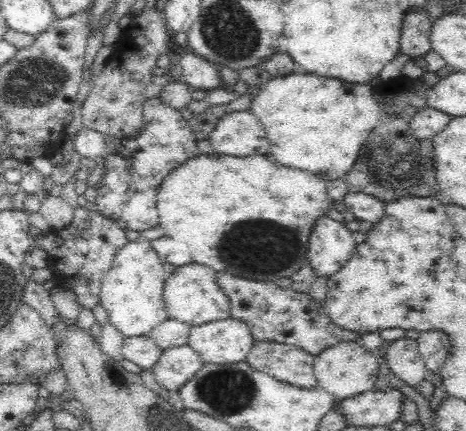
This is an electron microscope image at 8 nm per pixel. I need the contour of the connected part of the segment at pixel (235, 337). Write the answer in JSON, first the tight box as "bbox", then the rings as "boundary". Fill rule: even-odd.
{"bbox":[187,317,254,365],"boundary":[[[233,317],[191,326],[187,341],[203,363],[219,365],[242,362],[254,342],[249,326]]]}

